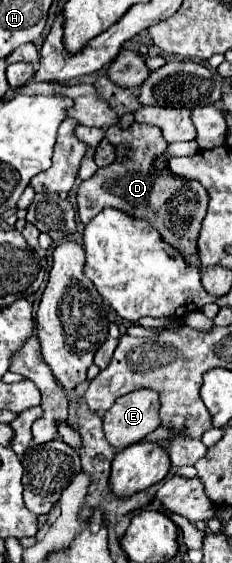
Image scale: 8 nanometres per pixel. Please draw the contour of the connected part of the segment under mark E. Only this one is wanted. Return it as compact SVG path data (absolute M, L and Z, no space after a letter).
M136 390L114 402L114 406L104 414L104 434L108 444L116 450L124 450L146 434L160 426L158 418L160 400L152 390Z

